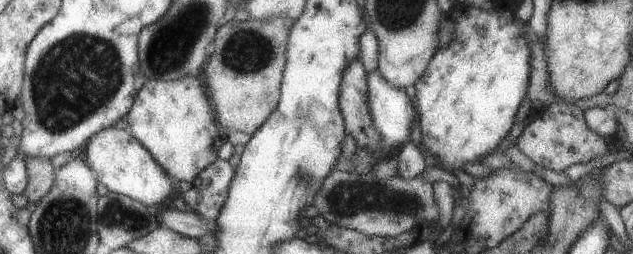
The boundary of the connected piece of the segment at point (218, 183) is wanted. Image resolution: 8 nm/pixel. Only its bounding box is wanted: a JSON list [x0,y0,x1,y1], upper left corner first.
[184,157,234,221]

